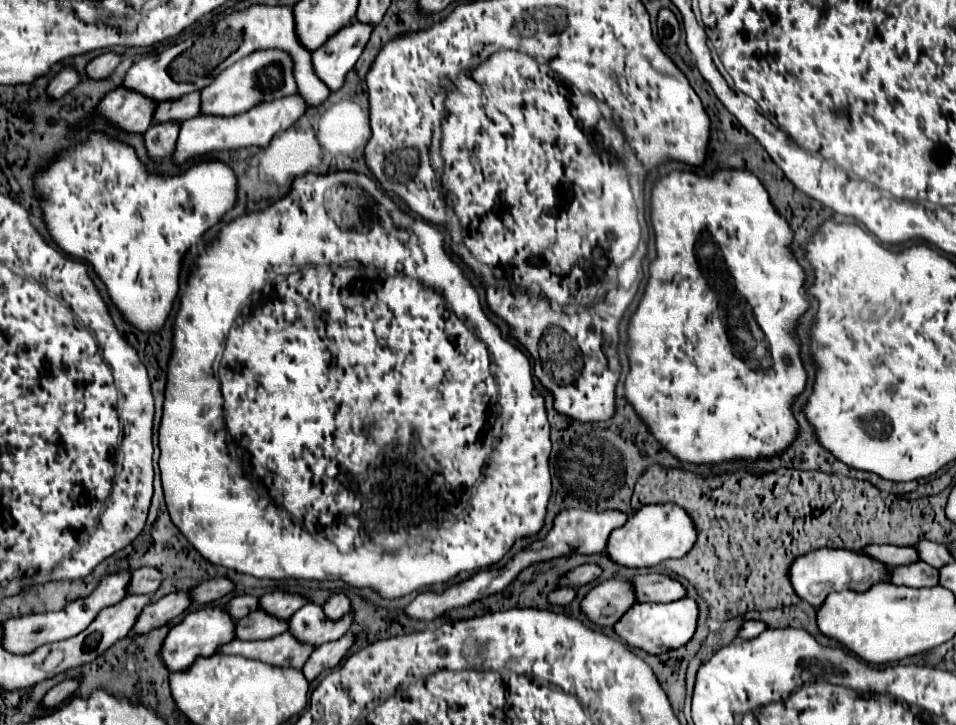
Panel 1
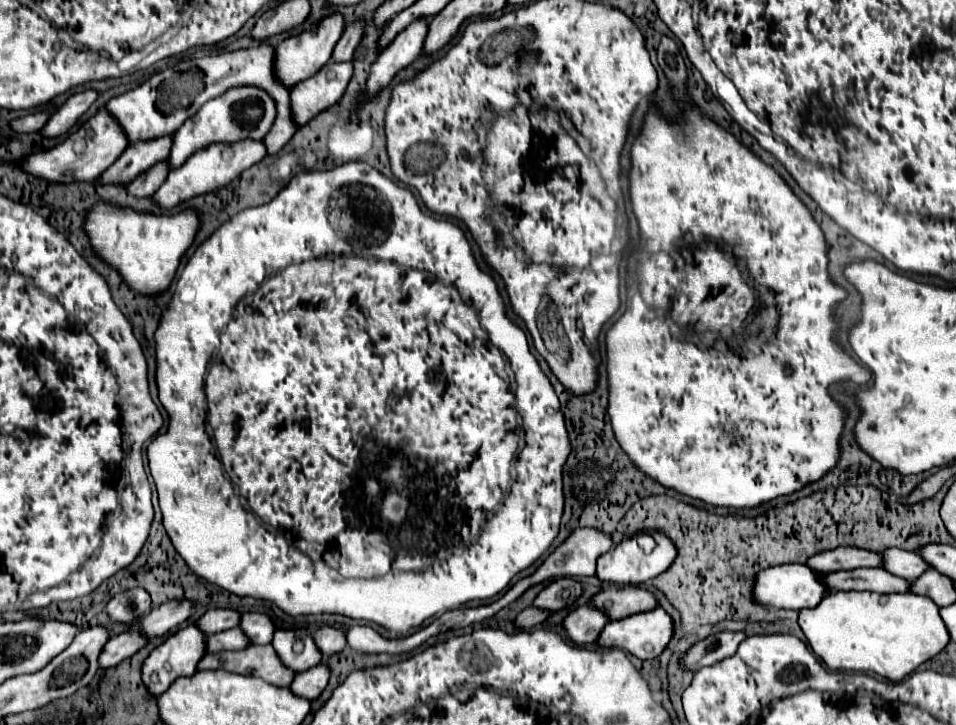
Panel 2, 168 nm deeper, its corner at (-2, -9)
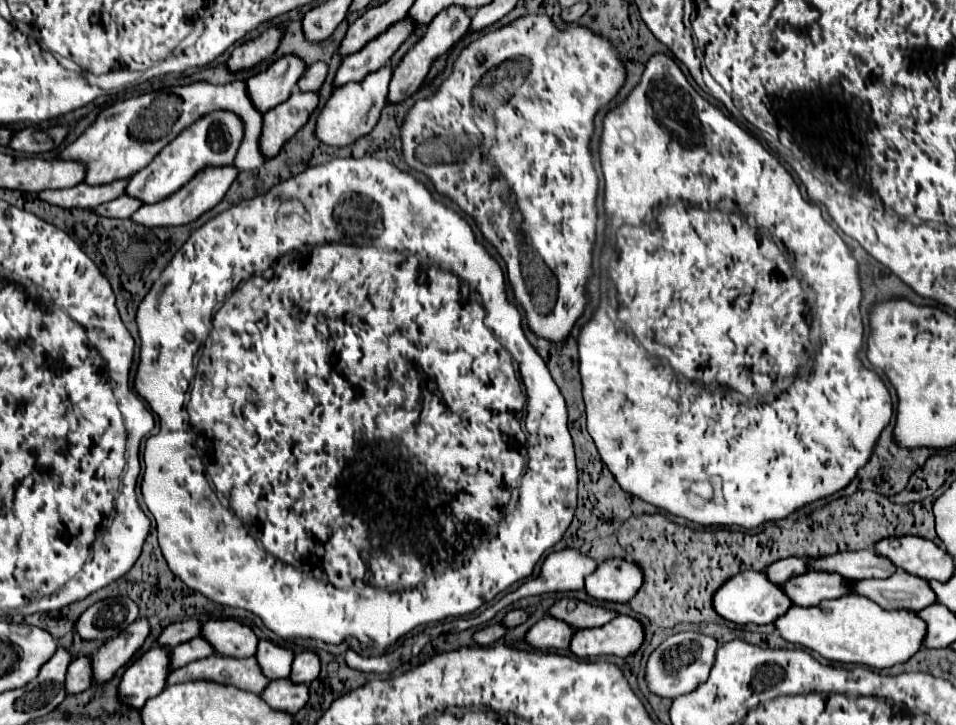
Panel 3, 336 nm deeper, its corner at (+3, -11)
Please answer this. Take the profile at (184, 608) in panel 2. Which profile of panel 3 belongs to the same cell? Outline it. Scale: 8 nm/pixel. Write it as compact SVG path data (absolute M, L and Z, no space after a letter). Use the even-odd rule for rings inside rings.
M139 617L121 635L109 639L103 647L99 647L91 655L93 685L107 683L107 679L111 679L133 657L133 653L143 645L147 635L149 635L149 621L145 617Z

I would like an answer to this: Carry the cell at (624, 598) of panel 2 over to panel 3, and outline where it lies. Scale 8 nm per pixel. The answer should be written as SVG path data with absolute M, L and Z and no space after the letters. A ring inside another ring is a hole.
M563 597L553 603L553 607L549 609L549 617L565 621L567 625L571 625L575 629L591 629L591 627L601 627L601 625L609 623L615 617L615 613L607 611L603 607L589 605L579 599Z

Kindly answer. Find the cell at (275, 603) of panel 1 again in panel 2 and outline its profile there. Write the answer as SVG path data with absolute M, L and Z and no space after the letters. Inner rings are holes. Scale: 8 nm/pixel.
M244 613L240 629L250 637L252 645L266 645L272 641L276 625L266 613Z

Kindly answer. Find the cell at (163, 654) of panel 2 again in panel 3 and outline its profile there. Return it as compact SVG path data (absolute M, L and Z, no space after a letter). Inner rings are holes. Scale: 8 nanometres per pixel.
M153 647L135 659L123 673L119 681L117 699L127 707L141 709L147 699L155 697L165 689L165 679L169 675L169 651Z

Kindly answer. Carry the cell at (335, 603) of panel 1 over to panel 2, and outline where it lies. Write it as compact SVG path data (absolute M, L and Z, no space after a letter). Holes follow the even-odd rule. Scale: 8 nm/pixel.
M322 627L314 633L314 641L324 657L328 657L332 653L340 653L346 647L346 631L336 627Z

